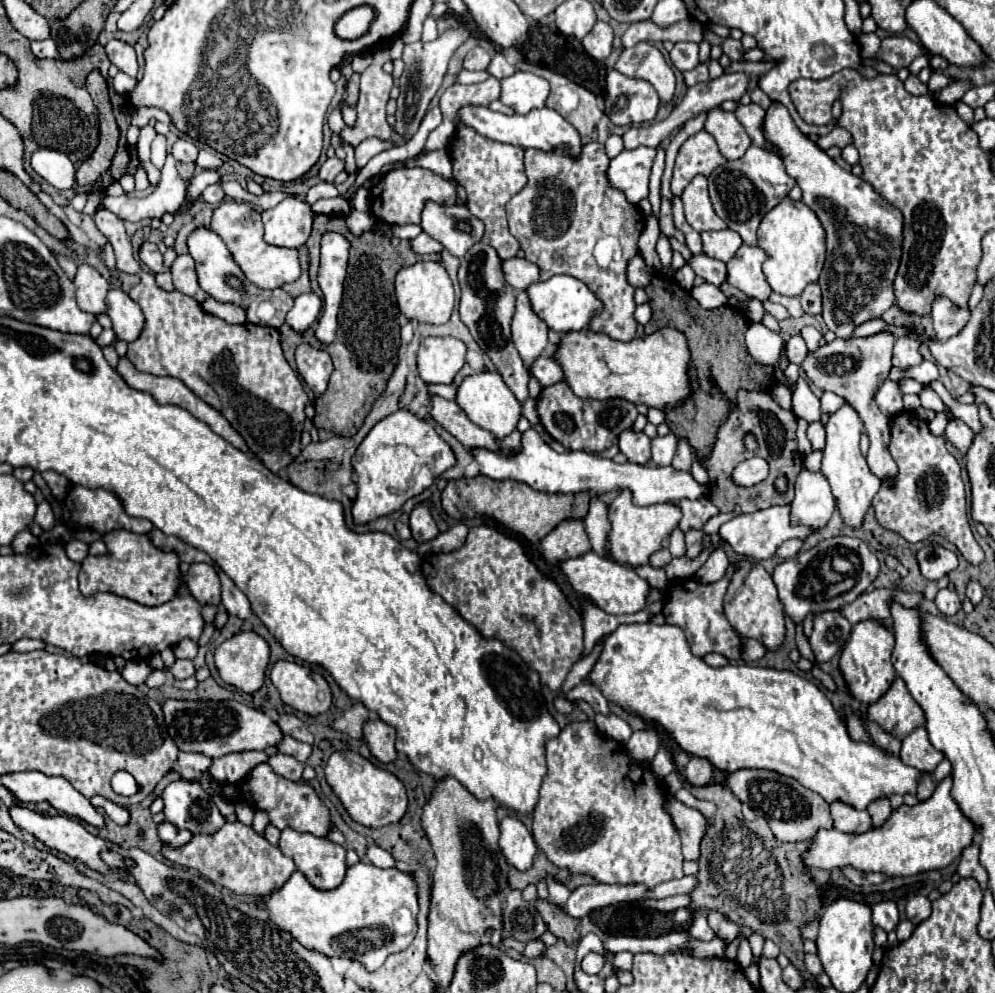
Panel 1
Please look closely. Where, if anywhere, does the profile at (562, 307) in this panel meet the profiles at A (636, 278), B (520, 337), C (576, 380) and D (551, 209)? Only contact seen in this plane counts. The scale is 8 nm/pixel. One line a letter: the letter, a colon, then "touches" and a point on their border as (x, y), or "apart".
A: apart
B: touches (534, 310)
C: touches (574, 330)
D: touches (588, 289)

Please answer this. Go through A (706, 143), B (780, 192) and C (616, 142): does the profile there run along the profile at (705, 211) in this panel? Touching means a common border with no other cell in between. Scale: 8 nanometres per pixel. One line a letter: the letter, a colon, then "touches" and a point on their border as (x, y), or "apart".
A: touches (691, 181)
B: touches (713, 205)
C: apart

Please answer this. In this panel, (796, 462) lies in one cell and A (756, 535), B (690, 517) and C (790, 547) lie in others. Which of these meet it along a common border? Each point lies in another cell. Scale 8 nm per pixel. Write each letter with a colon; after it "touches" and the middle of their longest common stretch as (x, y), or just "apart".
A: touches (766, 508)
B: touches (714, 504)
C: apart

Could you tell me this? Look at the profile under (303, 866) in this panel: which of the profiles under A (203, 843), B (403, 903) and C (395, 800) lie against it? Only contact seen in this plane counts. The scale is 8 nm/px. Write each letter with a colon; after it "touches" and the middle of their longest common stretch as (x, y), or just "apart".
A: touches (287, 856)
B: touches (318, 887)
C: apart

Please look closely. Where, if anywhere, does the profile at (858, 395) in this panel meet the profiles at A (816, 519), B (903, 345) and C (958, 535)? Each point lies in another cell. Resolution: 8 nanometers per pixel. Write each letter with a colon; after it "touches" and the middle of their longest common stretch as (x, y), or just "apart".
A: apart
B: touches (891, 352)
C: touches (890, 452)

